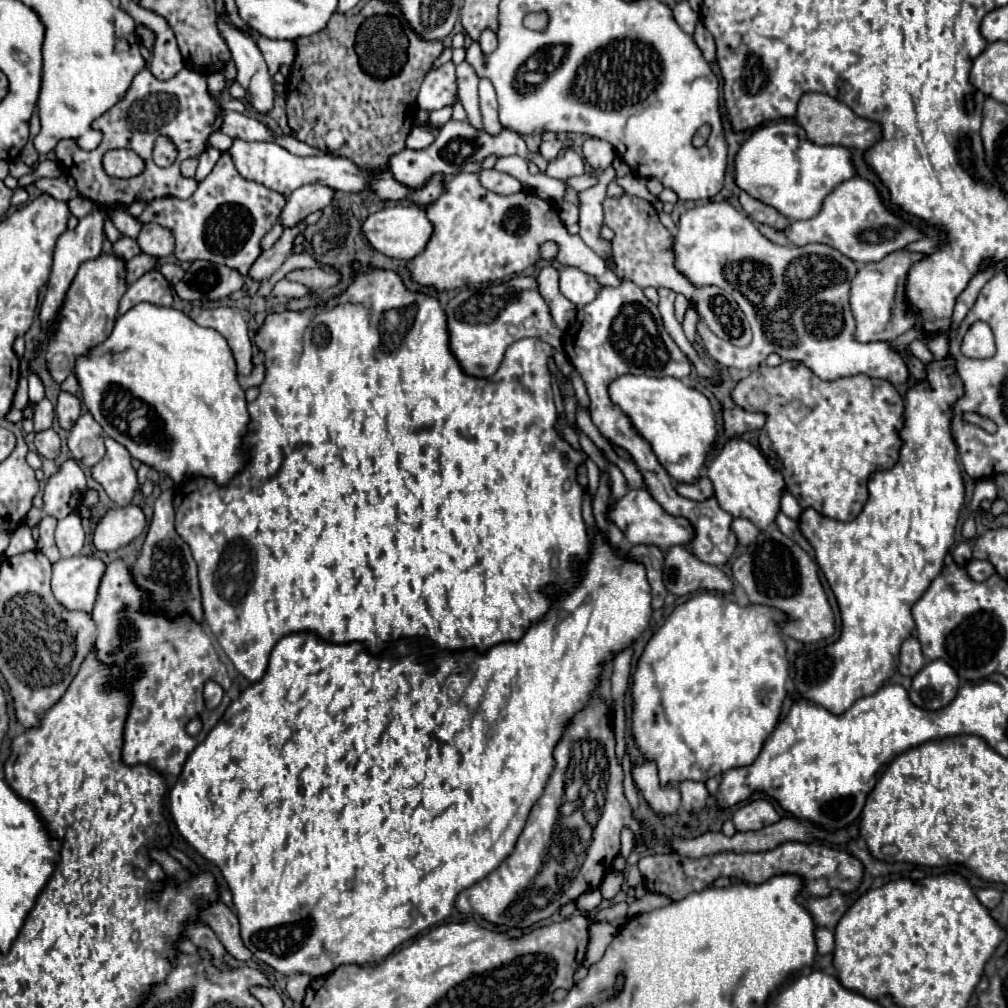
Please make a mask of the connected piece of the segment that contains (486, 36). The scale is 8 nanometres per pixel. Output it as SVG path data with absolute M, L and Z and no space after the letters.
M485 29L485 31L481 33L481 37L479 37L479 45L481 45L481 49L483 49L485 53L495 51L495 49L497 49L497 37L495 37L495 31Z

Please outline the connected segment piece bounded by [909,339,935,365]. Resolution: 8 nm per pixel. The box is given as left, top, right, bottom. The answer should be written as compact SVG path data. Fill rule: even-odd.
M917 339L917 341L913 341L913 343L909 345L909 351L911 351L917 359L921 359L925 365L929 365L931 361L935 361L935 357L933 357L933 355L931 355L931 351L927 349L927 345L925 345L923 341L919 341L919 339Z

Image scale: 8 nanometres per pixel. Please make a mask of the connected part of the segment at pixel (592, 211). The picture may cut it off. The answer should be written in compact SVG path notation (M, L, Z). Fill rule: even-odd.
M597 183L595 187L589 187L587 191L579 193L581 207L579 207L579 237L585 241L587 247L591 247L607 265L607 269L615 271L615 263L611 259L611 241L603 239L599 235L599 229L603 225L603 199L605 199L607 185Z

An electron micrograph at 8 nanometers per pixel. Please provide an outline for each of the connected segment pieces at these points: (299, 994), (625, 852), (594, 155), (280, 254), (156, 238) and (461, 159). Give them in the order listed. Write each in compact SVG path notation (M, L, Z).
M297 973L287 982L287 994L295 1003L301 1003L307 987L310 987L313 977L307 973Z
M625 828L621 832L621 849L620 849L621 855L623 855L623 857L627 859L630 853L632 852L633 847L634 847L634 834L630 829Z
M589 137L585 139L583 143L583 157L585 161L597 171L605 171L613 159L615 159L615 149L609 141L603 141L603 139L595 139L595 137Z
M299 221L293 227L285 227L283 235L277 239L277 243L271 249L263 251L261 257L257 259L257 263L253 263L249 277L259 279L259 281L267 281L281 267L281 263L289 257L289 253L293 251L293 243L303 229L305 229L303 221Z
M145 223L139 237L139 247L147 255L157 255L159 259L167 259L175 251L175 237L169 229L157 223Z
M449 121L439 133L437 139L431 147L421 149L421 151L411 151L411 149L403 149L395 155L389 157L389 167L395 175L397 181L405 183L407 187L421 187L429 175L435 173L443 173L447 179L457 175L465 165L469 163L483 163L489 155L497 155L497 157L505 157L505 155L519 155L527 161L535 161L539 165L539 169L545 173L547 163L541 157L533 157L533 153L527 149L523 137L511 129L501 129L499 135L489 135L487 131L477 131L469 121Z

